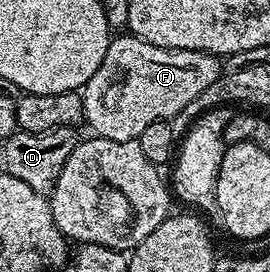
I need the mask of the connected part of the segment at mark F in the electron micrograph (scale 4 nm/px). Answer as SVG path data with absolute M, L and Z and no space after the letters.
M126 32L121 36L111 37L108 52L104 52L104 60L100 60L100 68L92 72L80 93L82 96L82 116L85 125L90 125L95 135L108 140L123 142L137 140L140 132L148 128L148 124L165 122L176 117L182 108L187 107L192 100L208 88L206 82L212 84L210 78L216 80L223 73L224 66L213 54L205 54L202 50L169 50L156 44L148 44L144 40Z

